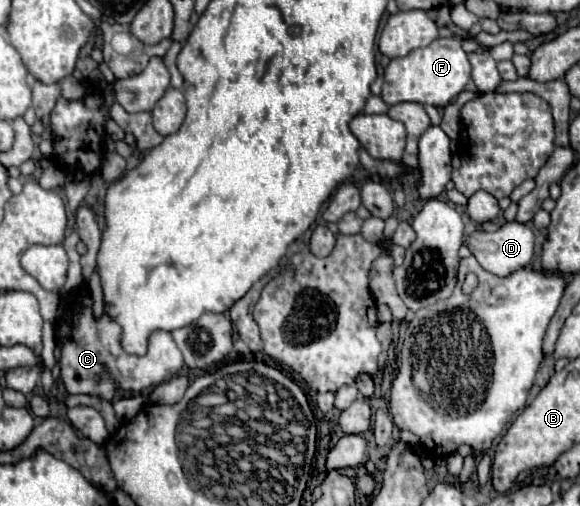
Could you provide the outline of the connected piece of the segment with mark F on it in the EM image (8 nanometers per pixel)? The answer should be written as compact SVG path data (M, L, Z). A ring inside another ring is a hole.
M439 37L423 49L415 49L405 57L395 57L385 69L385 83L381 99L391 107L403 101L415 101L421 105L447 107L467 85L471 65L467 53L461 49L459 39Z

